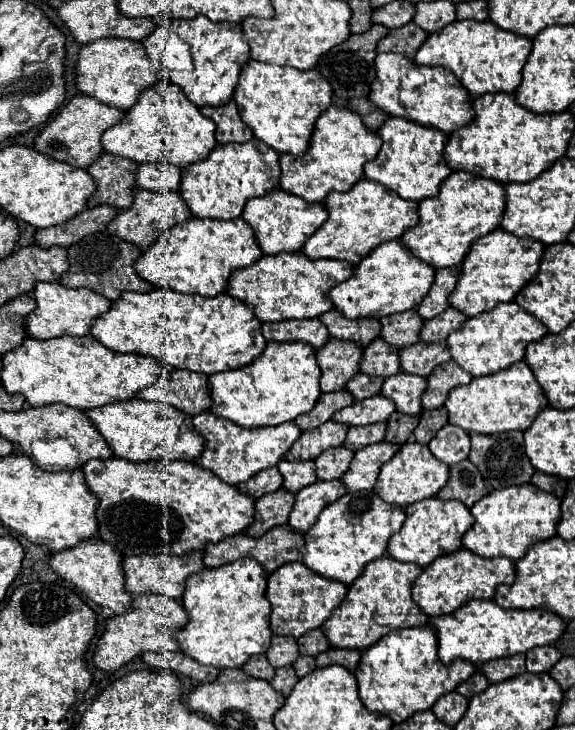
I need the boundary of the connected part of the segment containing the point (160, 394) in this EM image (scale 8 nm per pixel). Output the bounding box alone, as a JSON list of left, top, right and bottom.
[138,370,210,416]

